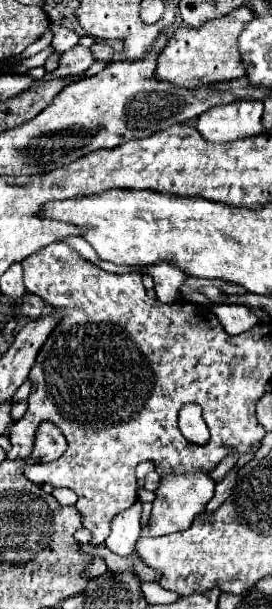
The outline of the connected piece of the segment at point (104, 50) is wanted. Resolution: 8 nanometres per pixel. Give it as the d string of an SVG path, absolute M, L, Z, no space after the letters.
M98 41L98 43L94 43L94 45L92 45L92 53L94 53L94 57L96 57L96 59L112 59L114 49L112 49L108 43Z

